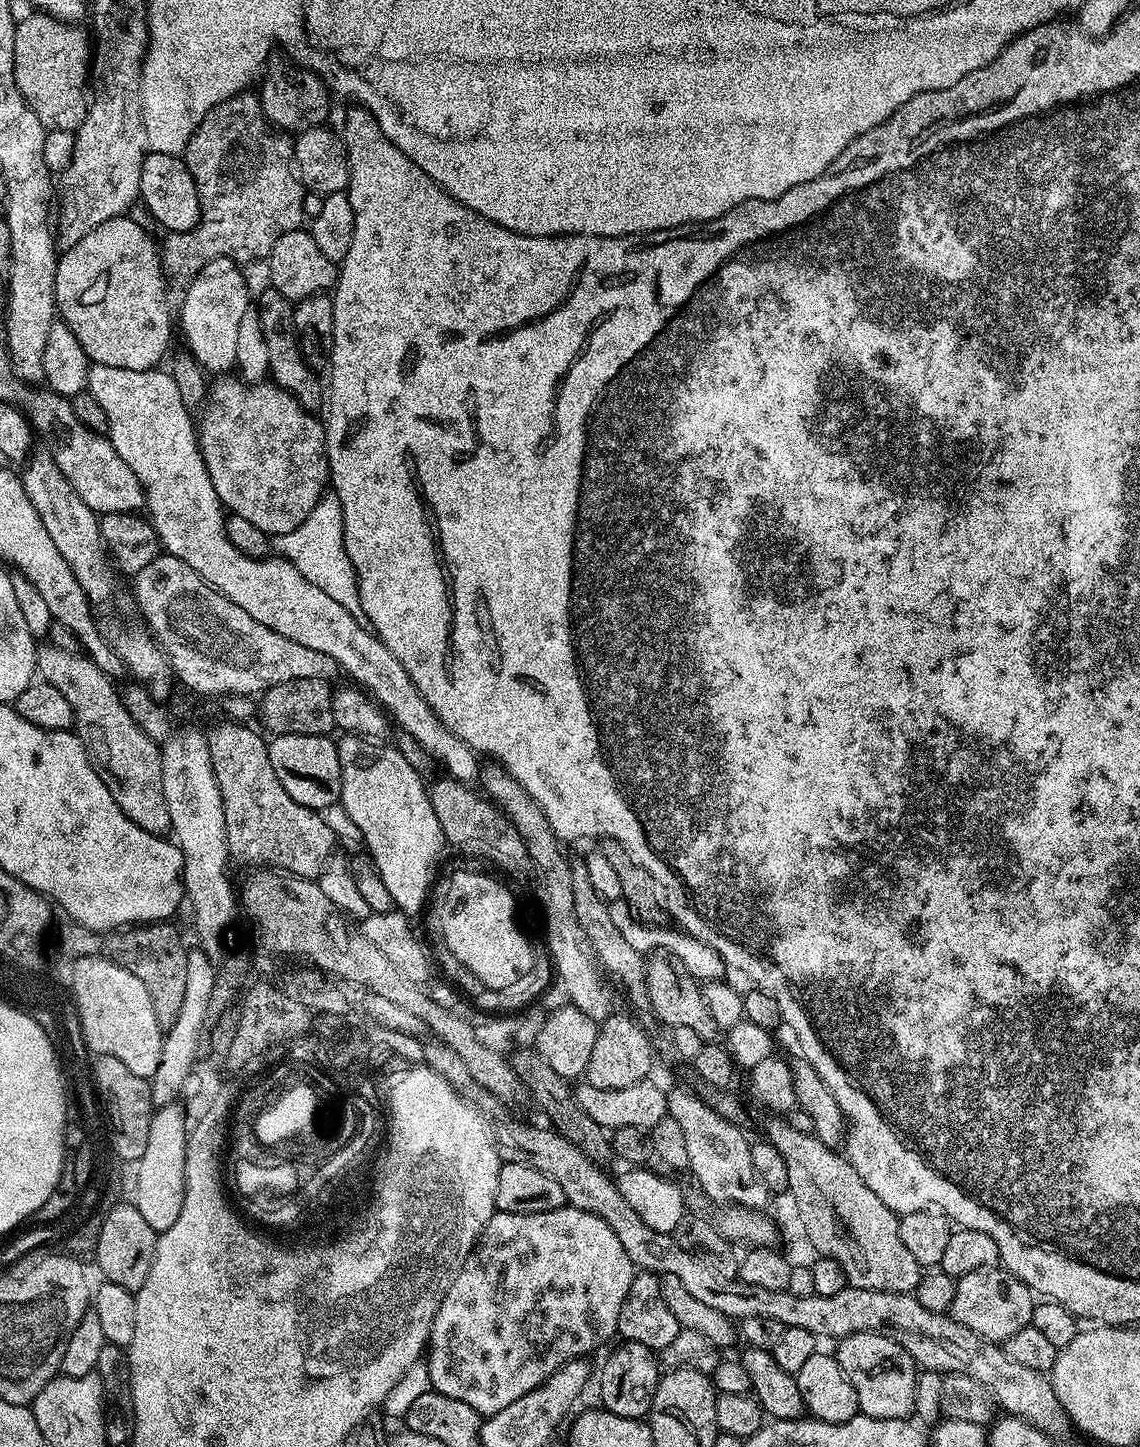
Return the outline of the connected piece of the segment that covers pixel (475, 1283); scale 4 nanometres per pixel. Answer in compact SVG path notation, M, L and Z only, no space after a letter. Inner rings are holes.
M565 1206L542 1214L506 1214L496 1211L490 1218L490 1222L486 1222L484 1233L476 1241L475 1248L468 1255L468 1261L461 1266L450 1290L446 1290L446 1298L442 1298L438 1306L438 1314L434 1314L426 1349L426 1363L431 1387L450 1398L458 1398L458 1402L466 1402L466 1406L470 1406L484 1418L493 1416L498 1410L506 1410L510 1402L518 1402L522 1394L530 1394L530 1390L546 1382L546 1378L550 1378L550 1374L554 1374L563 1364L577 1358L587 1357L589 1355L587 1352L602 1347L611 1336L617 1335L618 1314L622 1310L622 1302L632 1285L633 1275L634 1266L626 1250L622 1250L622 1242L618 1242L618 1234L614 1234L614 1230L610 1230L610 1226L602 1222L602 1218L586 1210Z

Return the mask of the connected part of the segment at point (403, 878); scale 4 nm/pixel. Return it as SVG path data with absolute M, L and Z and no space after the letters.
M344 734L339 737L336 749L342 766L340 803L344 805L346 814L350 814L354 826L358 826L363 847L372 857L382 882L386 882L386 890L390 890L396 908L405 914L413 914L412 912L422 911L428 900L428 891L436 876L436 863L440 860L440 851L446 848L446 841L442 826L438 826L438 814L434 814L434 806L428 797L426 780L424 784L416 769L419 767L399 747L383 748L384 746L380 742L369 742L363 736Z

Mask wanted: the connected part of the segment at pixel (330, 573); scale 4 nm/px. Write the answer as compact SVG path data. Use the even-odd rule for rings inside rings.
M328 490L310 510L306 522L298 526L287 536L277 536L274 540L274 548L280 552L283 559L288 560L318 590L330 594L338 606L342 606L354 617L361 615L360 595L356 585L356 571L350 562L344 549L344 523L342 522L342 506L335 492Z

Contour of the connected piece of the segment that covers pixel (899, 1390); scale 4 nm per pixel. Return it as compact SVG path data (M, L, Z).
M859 1332L844 1337L835 1345L834 1355L842 1374L850 1378L850 1386L858 1394L858 1406L865 1416L907 1420L915 1406L915 1384L918 1365L898 1342L877 1332Z

